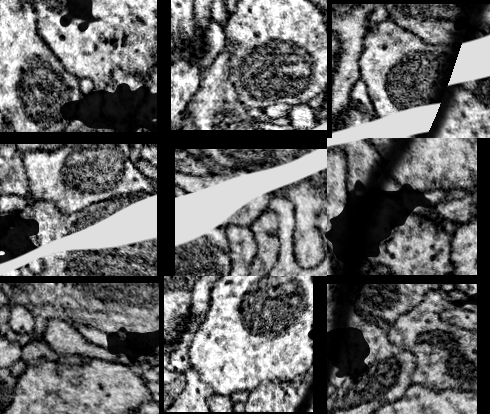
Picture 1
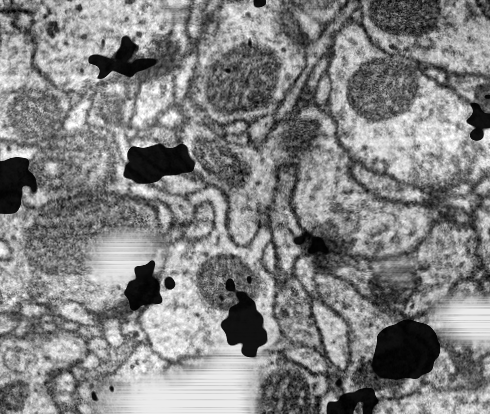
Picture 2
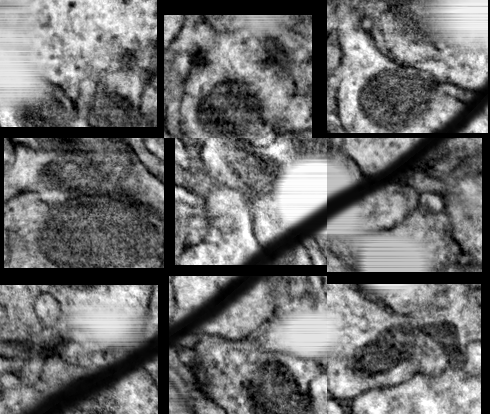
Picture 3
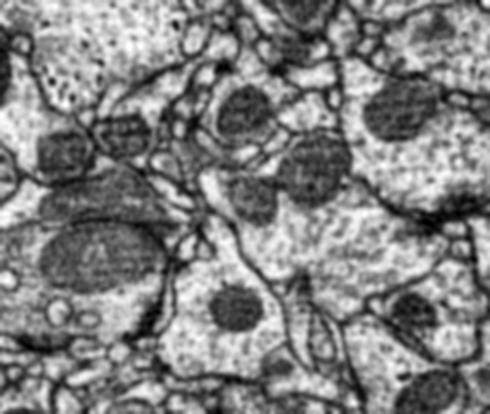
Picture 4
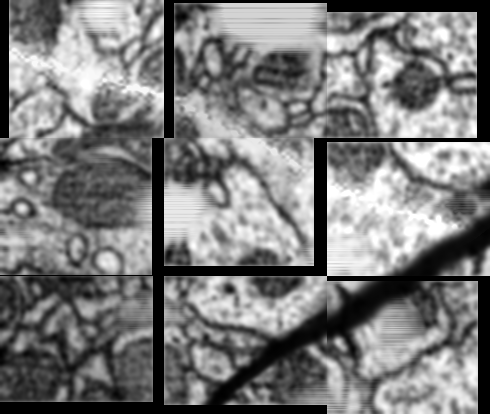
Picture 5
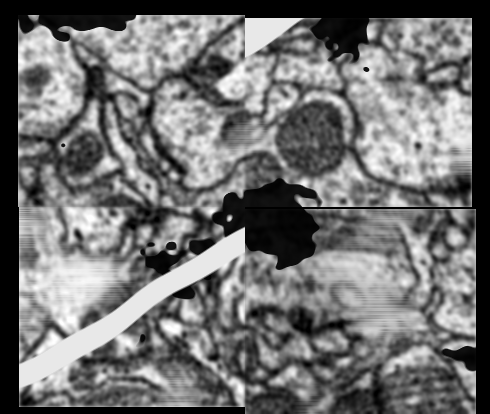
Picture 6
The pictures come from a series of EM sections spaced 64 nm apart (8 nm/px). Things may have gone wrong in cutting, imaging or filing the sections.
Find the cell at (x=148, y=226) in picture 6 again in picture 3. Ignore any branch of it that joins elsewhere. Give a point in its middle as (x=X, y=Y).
(x=98, y=164)

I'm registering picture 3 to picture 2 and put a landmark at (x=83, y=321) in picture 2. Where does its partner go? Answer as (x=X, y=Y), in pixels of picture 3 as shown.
(x=96, y=354)

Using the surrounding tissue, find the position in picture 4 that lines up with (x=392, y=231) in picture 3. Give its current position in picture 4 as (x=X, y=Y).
(x=423, y=282)

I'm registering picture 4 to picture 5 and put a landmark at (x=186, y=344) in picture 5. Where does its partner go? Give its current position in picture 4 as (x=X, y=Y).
(x=162, y=395)

